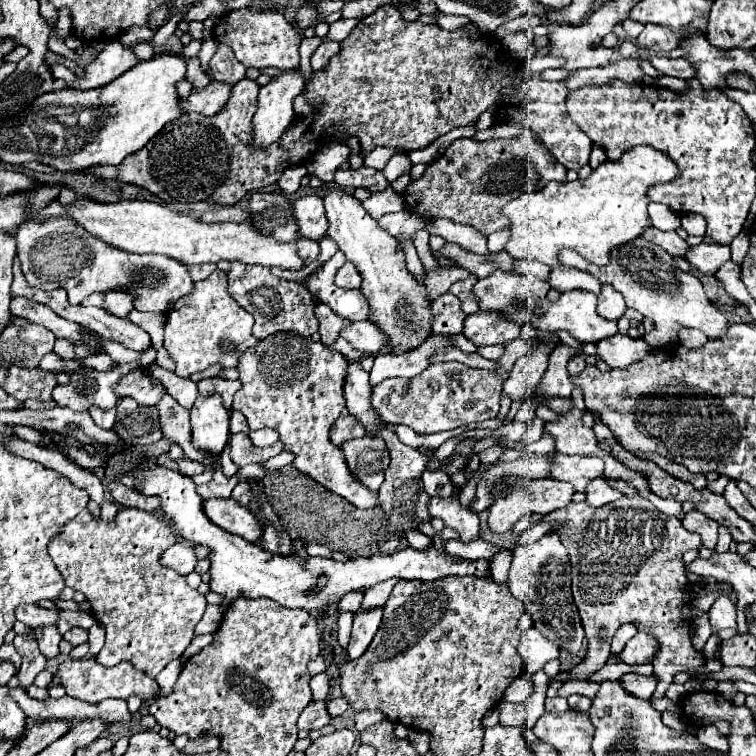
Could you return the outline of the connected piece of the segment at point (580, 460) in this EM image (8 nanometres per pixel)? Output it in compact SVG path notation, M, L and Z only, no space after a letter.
M559 454L553 464L553 480L561 482L571 482L577 492L585 492L585 486L601 476L605 470L605 464L597 456L565 456Z

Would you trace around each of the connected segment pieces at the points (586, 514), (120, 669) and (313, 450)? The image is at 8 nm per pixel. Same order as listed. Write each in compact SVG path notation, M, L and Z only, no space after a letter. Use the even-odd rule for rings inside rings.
M625 496L601 508L591 508L585 502L569 504L545 516L543 522L563 524L553 530L561 534L561 540L567 546L569 556L571 556L573 598L575 598L575 604L577 604L577 610L579 610L579 616L583 620L583 628L589 640L587 656L583 658L583 662L579 662L577 666L565 672L569 680L587 680L591 674L603 668L603 664L609 658L609 642L613 634L621 628L621 624L625 622L635 624L639 626L639 630L653 634L657 642L661 644L659 656L665 656L665 658L653 660L655 676L659 678L653 698L665 696L675 674L687 672L691 668L705 664L705 658L691 644L691 612L689 612L691 592L687 586L689 582L685 578L685 564L683 564L683 554L689 548L701 548L699 534L685 530L679 518L659 512L645 498L625 498Z
M83 658L83 660L63 660L57 668L57 674L53 676L51 684L59 684L67 690L69 696L83 700L83 702L101 702L105 698L121 698L127 700L129 696L139 696L143 700L149 700L155 696L155 692L159 690L157 682L153 678L149 678L143 670L137 670L131 662L119 662L113 668L101 666L95 658Z
M277 332L273 336L267 336L265 340L249 348L239 358L237 370L239 370L239 380L243 382L243 388L235 394L233 410L239 410L247 418L251 430L259 430L259 428L277 430L281 434L281 442L287 446L289 452L295 454L293 466L299 472L311 476L315 482L335 492L337 496L345 498L357 508L379 508L377 492L365 488L361 482L357 482L357 478L353 478L351 470L347 468L345 456L341 454L341 448L329 440L329 430L333 422L339 418L341 410L345 408L343 384L345 384L347 364L349 362L339 352L331 352L321 342L313 342L311 338L305 338L301 334Z

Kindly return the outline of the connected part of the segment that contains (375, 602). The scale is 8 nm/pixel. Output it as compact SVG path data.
M385 580L369 590L365 590L363 594L363 602L361 602L361 608L359 610L371 610L371 608L383 608L385 602L387 602L387 596L391 594L393 586L397 584L397 580Z

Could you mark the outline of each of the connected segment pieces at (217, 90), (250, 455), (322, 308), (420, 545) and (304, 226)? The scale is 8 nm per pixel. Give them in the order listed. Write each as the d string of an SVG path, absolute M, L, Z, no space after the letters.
M211 82L205 90L191 90L187 100L181 100L181 112L197 112L205 116L217 114L229 100L231 86Z
M247 434L231 436L231 460L237 466L247 466L253 462L267 462L269 458L281 454L283 450L285 446L281 446L281 442L275 442L273 446L267 446L267 448L257 448L253 446L253 442L249 442Z
M317 304L317 310L315 310L315 316L319 320L319 336L321 336L321 342L325 346L329 346L341 332L341 328L345 328L347 324L351 324L349 320L343 320L339 318L327 304Z
M408 530L405 533L405 537L409 545L416 550L424 550L432 544L431 539L418 530Z
M303 196L295 200L293 204L293 216L299 226L299 234L303 238L311 240L321 240L327 232L327 218L325 218L325 208L321 202L321 196Z

